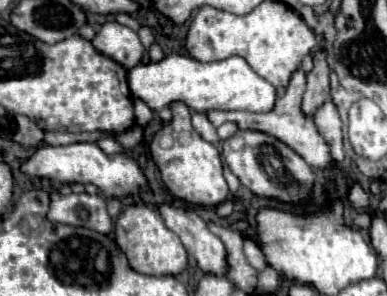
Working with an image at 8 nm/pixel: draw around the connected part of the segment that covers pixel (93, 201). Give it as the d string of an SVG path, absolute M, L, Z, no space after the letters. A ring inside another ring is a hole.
M52 193L48 219L52 223L88 227L98 233L112 231L112 219L108 217L106 199L102 195L88 195L88 193L58 195L58 193Z

